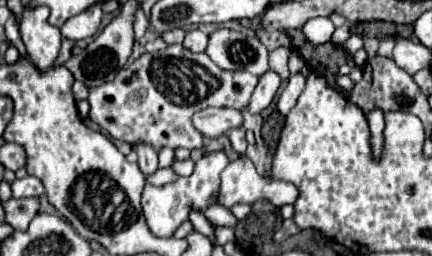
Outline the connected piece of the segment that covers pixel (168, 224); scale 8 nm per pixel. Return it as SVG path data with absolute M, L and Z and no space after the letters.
M224 152L208 154L206 158L198 160L194 166L194 174L190 178L178 178L166 186L152 186L146 184L142 192L142 208L146 216L146 224L154 236L172 236L180 222L188 218L190 208L208 208L212 204L212 194L220 186L220 172L226 168L228 158Z

